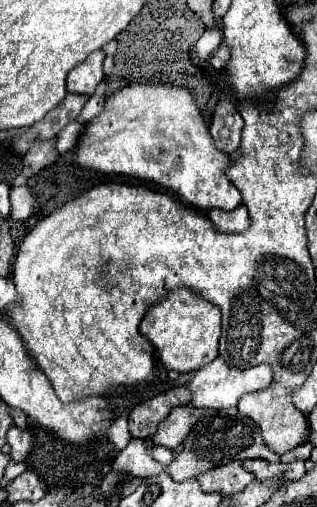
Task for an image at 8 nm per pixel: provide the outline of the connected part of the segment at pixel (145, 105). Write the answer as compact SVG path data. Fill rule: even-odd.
M135 83L123 87L111 95L103 111L83 127L73 161L89 171L153 181L175 191L197 209L213 209L209 211L209 219L217 231L233 233L249 227L247 207L239 205L241 193L225 175L231 159L215 147L209 127L195 105L195 97L185 87L167 83Z

